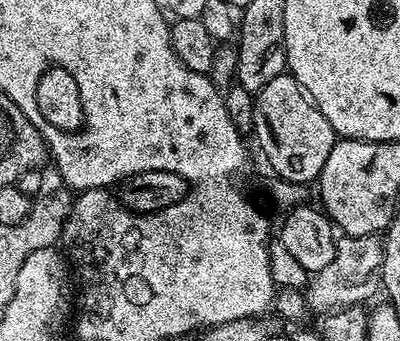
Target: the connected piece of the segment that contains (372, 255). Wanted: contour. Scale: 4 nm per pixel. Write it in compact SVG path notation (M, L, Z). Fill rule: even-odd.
M379 235L374 236L344 236L337 239L336 253L330 262L321 272L315 273L306 285L306 297L309 309L313 313L327 314L336 311L338 306L356 306L361 303L360 299L371 290L377 287L380 267L384 261L384 246Z

